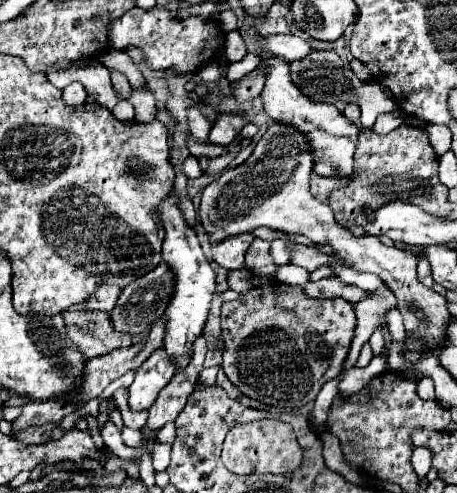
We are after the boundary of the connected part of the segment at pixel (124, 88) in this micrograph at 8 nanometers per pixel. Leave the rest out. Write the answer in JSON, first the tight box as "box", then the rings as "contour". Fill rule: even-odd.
{"box":[110,71,130,95],"contour":[[[110,71],[110,79],[112,79],[112,85],[114,85],[114,89],[120,93],[120,95],[128,95],[130,93],[130,83],[128,83],[128,79],[120,73],[120,71]]]}

